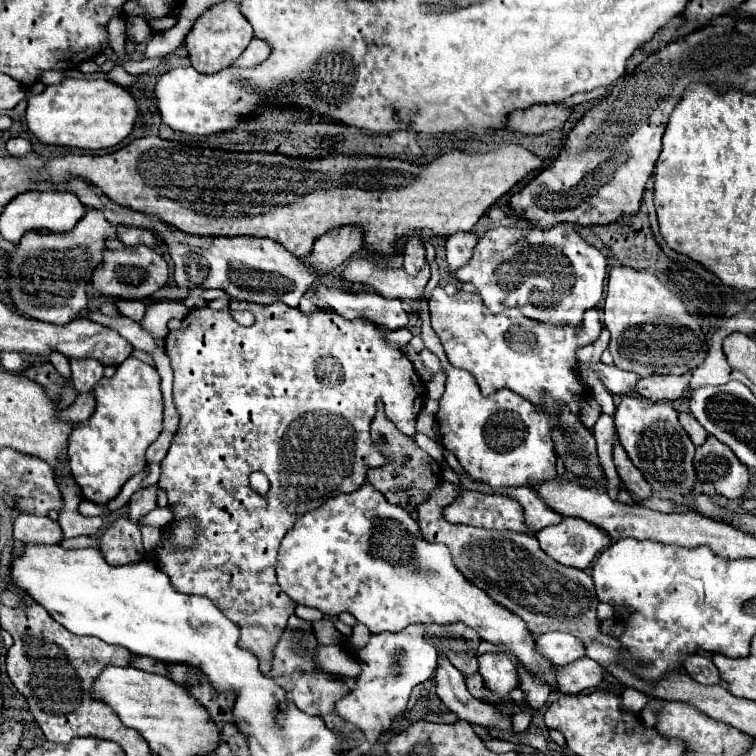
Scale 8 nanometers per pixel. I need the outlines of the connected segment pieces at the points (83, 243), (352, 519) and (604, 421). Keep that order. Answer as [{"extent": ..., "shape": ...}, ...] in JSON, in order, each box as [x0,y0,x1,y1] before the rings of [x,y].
[{"extent":[5,209,115,325],"shape":[[[89,209],[85,217],[67,233],[39,233],[39,231],[27,231],[25,237],[15,245],[11,253],[5,253],[9,257],[7,265],[7,275],[9,275],[9,295],[13,299],[13,305],[19,313],[39,319],[39,321],[49,321],[53,325],[67,325],[73,321],[73,317],[87,307],[87,283],[93,269],[101,263],[103,259],[103,249],[105,249],[105,239],[115,237],[115,227],[95,209]]]},{"extent":[277,483,555,681],"shape":[[[371,483],[361,485],[349,495],[341,493],[339,497],[331,497],[327,503],[295,521],[279,547],[277,579],[281,589],[297,603],[315,607],[331,617],[347,611],[359,623],[367,625],[371,633],[399,633],[407,625],[415,623],[465,623],[475,629],[483,641],[505,647],[505,651],[523,663],[531,675],[543,681],[555,677],[555,667],[543,661],[537,653],[533,635],[525,627],[525,621],[501,605],[495,605],[495,601],[475,585],[469,585],[469,581],[465,581],[465,577],[455,569],[449,549],[443,543],[423,541],[417,519],[413,519],[403,507],[391,505]]]},{"extent":[593,415,621,499],"shape":[[[601,415],[599,421],[593,427],[593,435],[597,439],[597,451],[599,451],[599,461],[609,477],[609,489],[607,493],[615,499],[617,489],[621,485],[621,479],[617,477],[615,465],[613,465],[613,441],[615,441],[615,427],[613,427],[613,417]]]}]

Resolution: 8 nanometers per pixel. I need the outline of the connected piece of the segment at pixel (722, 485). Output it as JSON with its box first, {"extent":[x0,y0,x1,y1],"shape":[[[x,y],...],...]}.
{"extent":[695,435,749,499],"shape":[[[711,435],[705,445],[695,451],[695,469],[699,481],[711,483],[715,491],[727,499],[739,499],[749,485],[749,469],[727,445]]]}

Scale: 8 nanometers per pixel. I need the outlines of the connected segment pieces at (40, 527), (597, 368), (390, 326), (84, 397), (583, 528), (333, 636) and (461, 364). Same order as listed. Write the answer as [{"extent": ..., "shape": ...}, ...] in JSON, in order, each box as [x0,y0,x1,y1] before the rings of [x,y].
[{"extent":[13,513,63,543],"shape":[[[19,513],[13,523],[13,535],[21,543],[61,543],[63,531],[57,521],[31,513]]]},{"extent":[593,363,639,393],"shape":[[[597,363],[593,365],[593,371],[599,375],[601,383],[607,387],[609,393],[631,393],[633,387],[635,387],[635,381],[639,381],[639,375],[637,373],[631,373],[631,371],[623,371],[615,365],[603,365],[603,363]]]},{"extent":[315,285,409,331],"shape":[[[317,285],[315,295],[327,309],[339,313],[341,317],[345,319],[365,317],[383,331],[403,329],[407,327],[409,321],[409,309],[401,299],[385,299],[379,293],[369,291],[353,293],[325,285]]]},{"extent":[57,393,95,423],"shape":[[[81,393],[81,395],[77,395],[75,403],[69,405],[67,409],[61,409],[61,413],[59,413],[57,417],[59,417],[61,421],[65,419],[65,421],[81,423],[81,421],[85,421],[87,417],[91,417],[93,409],[95,409],[95,397],[93,397],[93,393]]]},{"extent":[537,517,611,569],"shape":[[[565,517],[559,525],[541,529],[537,533],[541,549],[557,563],[575,569],[587,569],[595,555],[611,543],[611,539],[595,525]]]},{"extent":[313,619,343,645],"shape":[[[321,619],[321,621],[315,621],[313,623],[313,629],[315,629],[315,635],[319,639],[321,645],[335,645],[335,643],[343,643],[343,635],[335,629],[333,621],[331,619]]]},{"extent":[429,287,603,415],"shape":[[[441,287],[429,295],[429,309],[433,331],[443,343],[449,363],[457,369],[469,371],[479,383],[483,395],[511,389],[533,405],[541,405],[541,395],[547,393],[565,401],[575,415],[579,413],[579,401],[587,391],[575,373],[575,349],[589,345],[599,337],[603,327],[597,308],[585,313],[585,323],[577,331],[563,325],[555,327],[531,321],[519,309],[505,309],[503,313],[493,315],[477,293],[457,291],[454,295],[447,295]]]}]

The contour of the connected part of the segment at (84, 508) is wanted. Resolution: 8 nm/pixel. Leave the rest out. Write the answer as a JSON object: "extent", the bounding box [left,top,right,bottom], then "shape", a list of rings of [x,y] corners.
{"extent":[79,499,105,517],"shape":[[[83,499],[83,501],[79,503],[79,513],[81,513],[81,515],[87,515],[87,517],[93,517],[93,515],[103,515],[105,509],[103,509],[101,505],[97,505],[97,503],[91,503],[91,501]]]}

